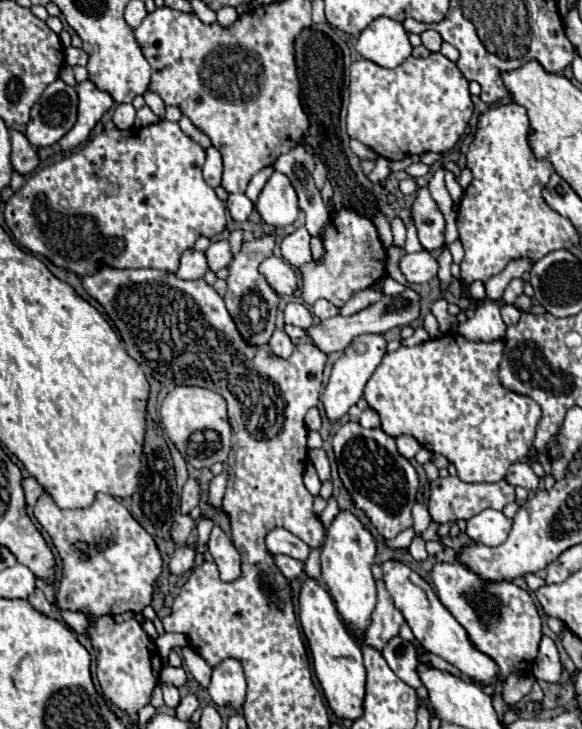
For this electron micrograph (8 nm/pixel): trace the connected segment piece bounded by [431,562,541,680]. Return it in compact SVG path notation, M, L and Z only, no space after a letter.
M437 562L431 570L431 580L441 604L467 630L471 642L499 664L499 680L511 670L531 672L531 662L537 656L541 640L541 616L535 598L527 590L513 582L481 580L459 562Z

